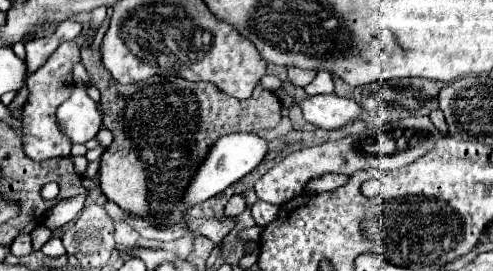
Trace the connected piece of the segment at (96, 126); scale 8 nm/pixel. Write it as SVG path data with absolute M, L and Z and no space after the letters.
M81 84L75 86L71 98L61 104L57 110L57 120L61 132L73 144L85 144L101 130L101 114L97 110L97 104L89 98L87 88Z

